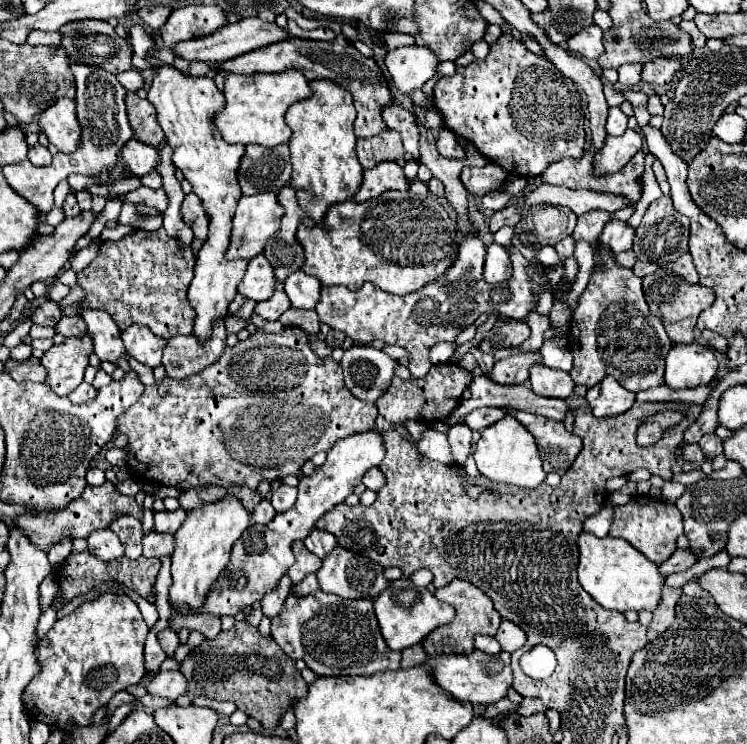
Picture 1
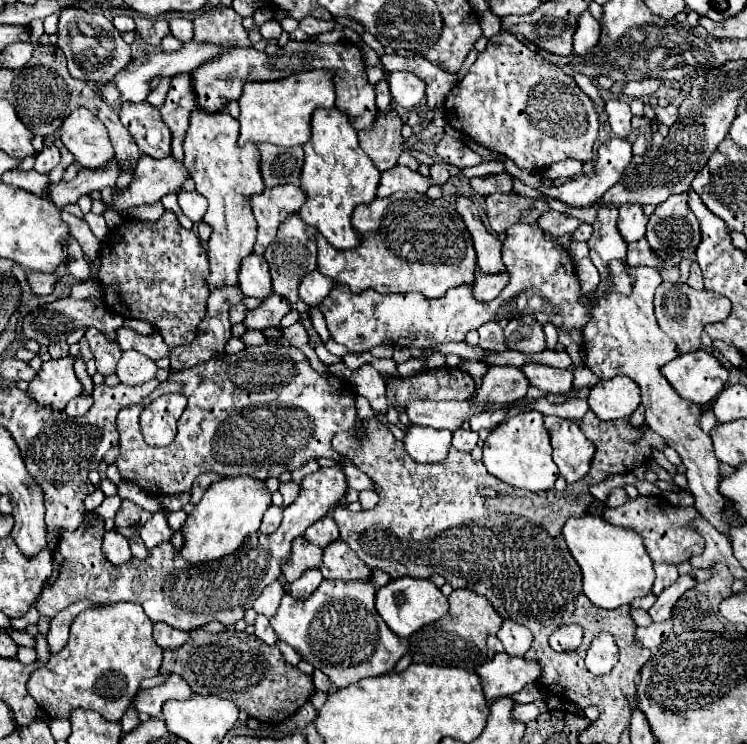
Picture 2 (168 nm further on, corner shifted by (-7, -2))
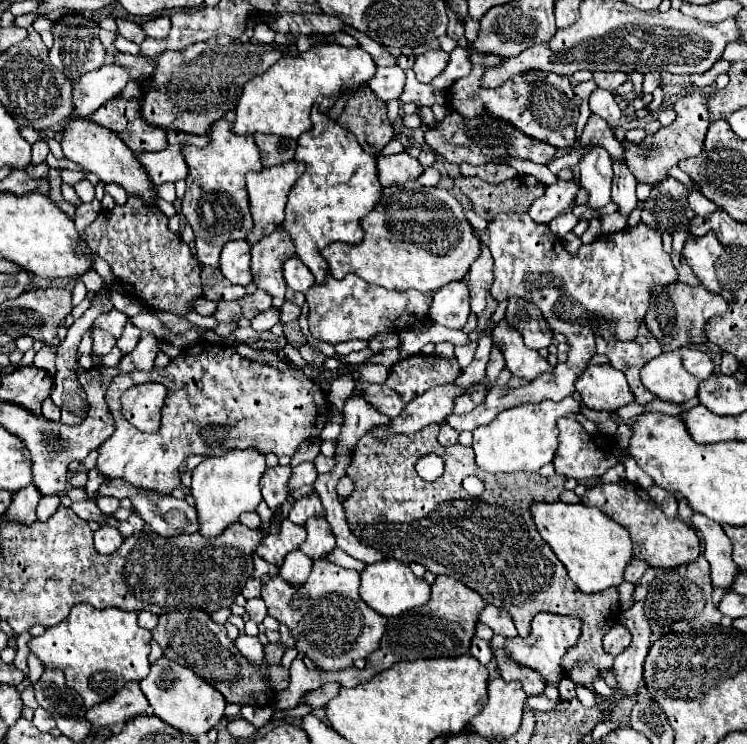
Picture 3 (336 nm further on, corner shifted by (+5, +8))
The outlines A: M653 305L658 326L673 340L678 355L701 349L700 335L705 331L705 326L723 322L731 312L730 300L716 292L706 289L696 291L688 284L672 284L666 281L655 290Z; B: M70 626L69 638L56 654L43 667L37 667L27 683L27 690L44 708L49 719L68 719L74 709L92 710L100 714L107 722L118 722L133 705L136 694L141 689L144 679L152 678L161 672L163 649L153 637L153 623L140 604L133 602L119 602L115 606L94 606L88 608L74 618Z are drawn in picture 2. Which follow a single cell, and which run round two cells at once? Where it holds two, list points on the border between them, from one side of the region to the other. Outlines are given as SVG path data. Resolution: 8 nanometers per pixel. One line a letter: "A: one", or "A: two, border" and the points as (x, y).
A: one
B: one

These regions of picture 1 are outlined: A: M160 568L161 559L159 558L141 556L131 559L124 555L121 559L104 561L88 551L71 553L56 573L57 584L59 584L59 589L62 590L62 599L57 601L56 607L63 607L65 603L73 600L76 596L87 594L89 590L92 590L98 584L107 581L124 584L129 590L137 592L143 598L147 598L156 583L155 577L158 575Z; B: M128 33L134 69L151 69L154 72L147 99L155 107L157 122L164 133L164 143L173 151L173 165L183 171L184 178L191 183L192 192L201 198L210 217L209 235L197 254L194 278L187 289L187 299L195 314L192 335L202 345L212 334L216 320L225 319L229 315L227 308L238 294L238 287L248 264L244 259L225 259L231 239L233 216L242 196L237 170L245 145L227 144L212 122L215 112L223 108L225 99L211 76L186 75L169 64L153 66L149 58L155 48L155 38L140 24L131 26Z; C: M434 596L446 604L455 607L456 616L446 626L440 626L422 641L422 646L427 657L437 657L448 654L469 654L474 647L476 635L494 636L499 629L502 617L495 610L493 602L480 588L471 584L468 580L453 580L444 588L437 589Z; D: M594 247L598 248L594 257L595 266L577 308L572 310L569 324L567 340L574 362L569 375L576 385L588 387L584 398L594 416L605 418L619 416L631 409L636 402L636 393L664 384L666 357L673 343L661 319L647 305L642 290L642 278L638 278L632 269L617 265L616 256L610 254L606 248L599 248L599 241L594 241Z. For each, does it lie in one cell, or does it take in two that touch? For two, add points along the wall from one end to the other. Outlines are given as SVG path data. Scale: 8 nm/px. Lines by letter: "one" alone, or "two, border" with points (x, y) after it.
A: one
B: one
C: one
D: two, border (588, 387), (610, 374), (618, 383), (635, 393)

